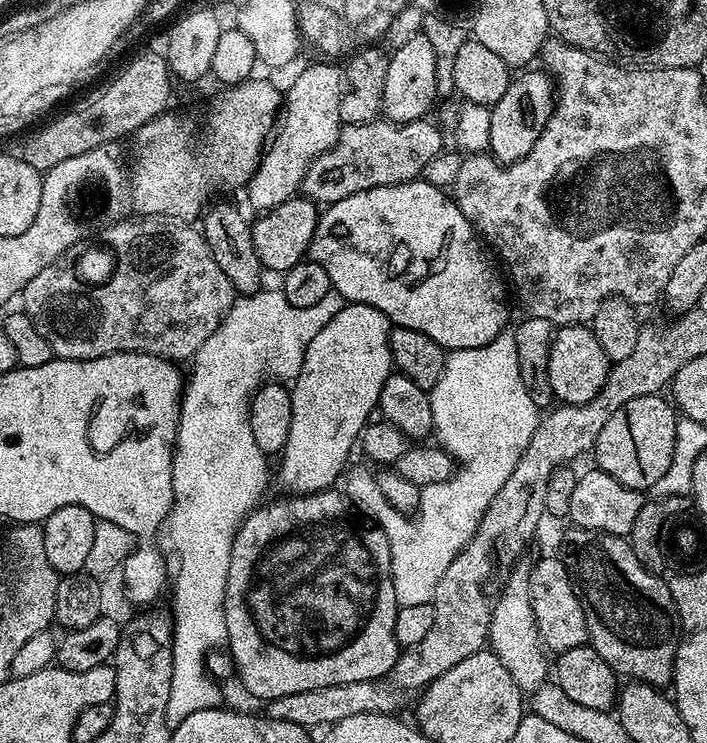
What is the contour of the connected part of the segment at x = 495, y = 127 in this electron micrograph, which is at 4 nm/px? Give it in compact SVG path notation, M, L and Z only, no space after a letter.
M532 70L521 71L517 75L521 76L509 83L506 94L490 108L488 148L491 155L505 166L526 158L526 154L534 150L534 142L538 142L542 130L546 130L546 122L552 117L552 110L556 106L557 91L552 77L544 70L528 71Z

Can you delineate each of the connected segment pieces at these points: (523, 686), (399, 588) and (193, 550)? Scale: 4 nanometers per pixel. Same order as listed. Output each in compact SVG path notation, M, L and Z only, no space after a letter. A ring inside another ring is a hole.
M527 567L514 569L509 574L500 597L498 595L495 597L486 644L496 655L498 662L506 666L510 678L514 678L521 692L532 694L549 679L550 656L545 649L544 639L540 637L538 622L534 618L534 606L530 602L528 573Z
M505 330L498 333L486 346L449 351L444 361L442 378L438 378L438 382L430 390L430 406L432 413L436 415L435 431L444 432L442 447L452 455L453 461L459 467L446 482L420 489L420 504L414 514L408 515L396 510L378 490L378 482L371 471L368 473L364 468L354 469L355 467L351 469L351 503L357 513L365 512L372 519L369 521L386 534L390 546L394 594L397 605L402 608L431 601L442 574L446 574L446 566L450 566L450 562L454 562L454 558L472 541L472 535L476 533L476 527L480 525L494 494L498 494L498 490L506 486L506 478L514 474L514 466L518 466L526 446L530 446L530 438L534 438L534 430L541 422L541 409L537 408L534 398L530 398L526 386L522 386L515 331Z
M280 290L241 295L233 300L218 330L197 350L190 364L192 373L187 373L180 398L180 425L172 458L172 490L178 499L170 524L172 522L172 544L180 555L180 573L175 573L174 586L200 586L206 578L228 578L228 554L232 552L236 529L261 501L260 494L268 484L269 457L258 450L258 442L254 442L248 425L250 397L265 377L280 382L295 381L306 358L306 346L310 346L318 330L322 330L345 303L344 297L335 290L321 298L318 306L290 306Z

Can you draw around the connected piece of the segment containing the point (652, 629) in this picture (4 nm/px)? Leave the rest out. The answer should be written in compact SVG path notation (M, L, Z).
M569 527L560 548L566 570L572 579L574 590L588 627L588 644L615 670L617 677L632 682L652 684L664 690L671 685L672 671L676 661L676 651L680 645L682 629L676 603L667 583L655 572L647 572L638 562L631 543L623 536L611 536L605 532L591 532L585 528Z

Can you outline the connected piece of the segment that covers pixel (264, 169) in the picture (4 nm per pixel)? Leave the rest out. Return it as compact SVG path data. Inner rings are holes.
M335 63L312 64L292 85L282 100L282 115L278 120L278 127L267 145L266 151L260 157L260 165L256 168L256 173L246 185L248 200L256 210L267 210L278 206L282 202L291 200L293 196L301 191L306 170L316 159L326 150L335 146L340 139L340 129L342 121L340 119L340 97L342 95L342 72L339 67L335 68Z

